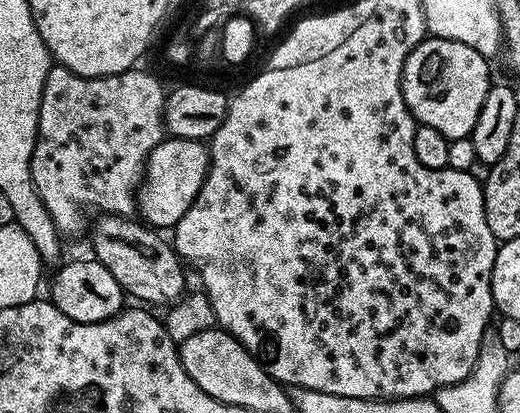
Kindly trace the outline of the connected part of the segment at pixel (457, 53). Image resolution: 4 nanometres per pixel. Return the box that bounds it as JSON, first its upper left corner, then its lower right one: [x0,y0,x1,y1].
[402,37,490,141]

